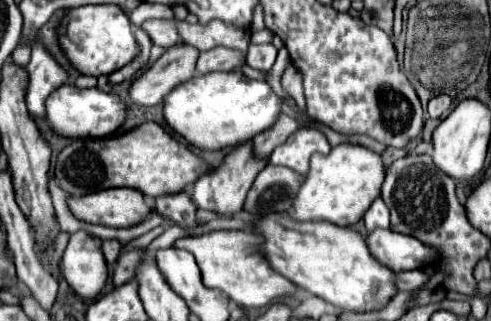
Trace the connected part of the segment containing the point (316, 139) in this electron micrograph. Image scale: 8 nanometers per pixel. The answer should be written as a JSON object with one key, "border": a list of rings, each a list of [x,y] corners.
{"border":[[[297,129],[283,145],[279,145],[271,157],[271,165],[283,165],[293,169],[295,173],[305,175],[309,169],[309,157],[313,153],[327,155],[331,151],[331,145],[327,143],[325,135],[317,129]]]}

